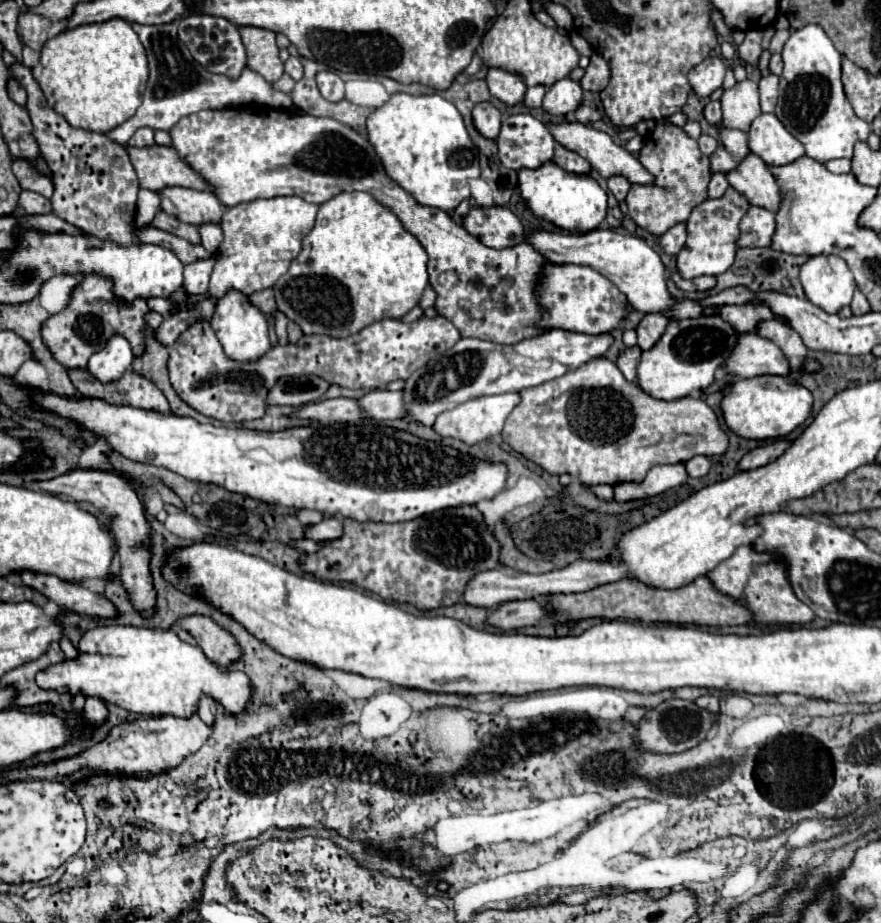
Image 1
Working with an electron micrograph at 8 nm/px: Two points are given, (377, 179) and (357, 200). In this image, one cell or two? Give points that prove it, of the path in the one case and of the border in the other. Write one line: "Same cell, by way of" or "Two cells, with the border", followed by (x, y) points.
Two cells, with the border (319, 206), (343, 192), (365, 191), (373, 195), (376, 201), (379, 201), (384, 207), (388, 207), (400, 219), (406, 231), (414, 235), (423, 247)

